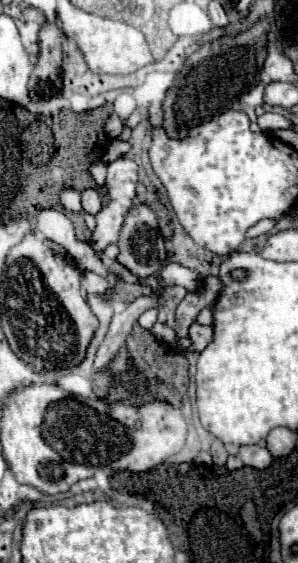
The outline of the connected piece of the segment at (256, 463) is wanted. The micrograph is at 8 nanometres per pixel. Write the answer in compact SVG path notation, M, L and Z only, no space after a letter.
M242 445L238 451L238 457L244 461L244 465L256 467L256 469L266 469L272 463L272 455L268 453L266 447L260 447L260 445Z

